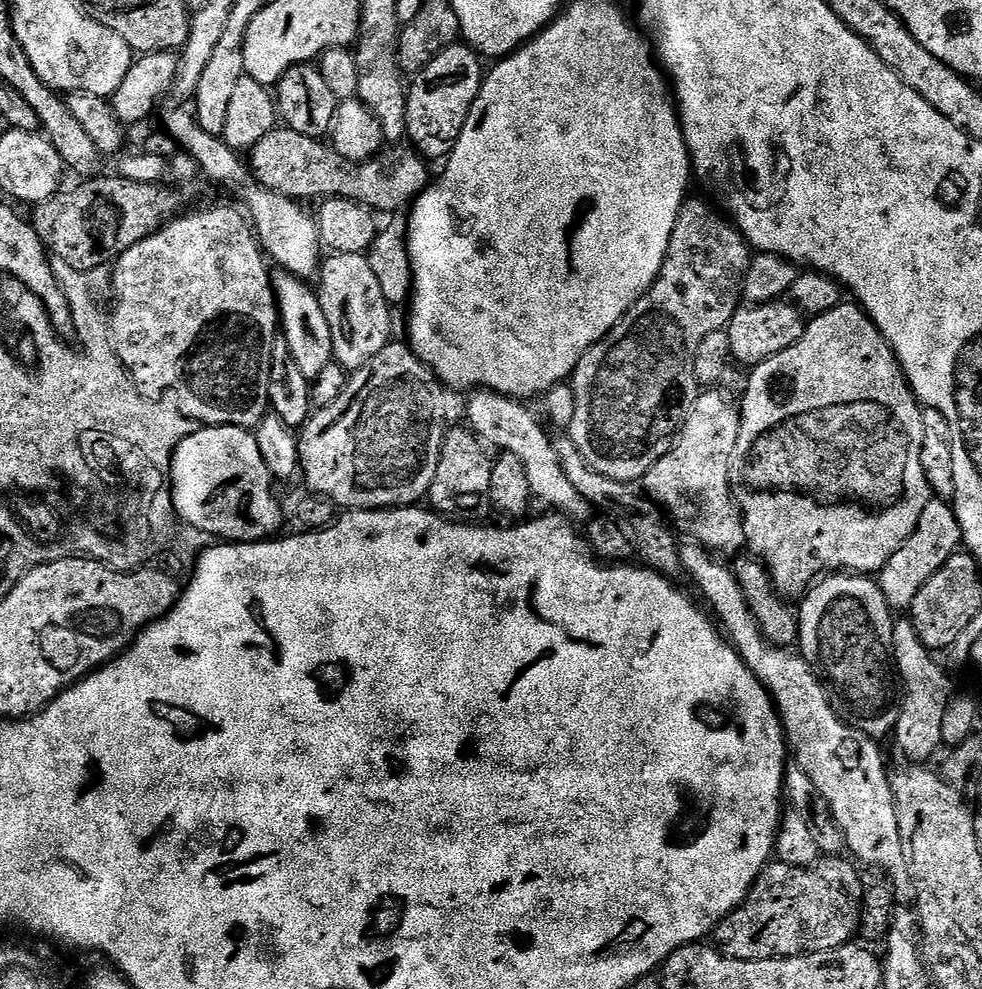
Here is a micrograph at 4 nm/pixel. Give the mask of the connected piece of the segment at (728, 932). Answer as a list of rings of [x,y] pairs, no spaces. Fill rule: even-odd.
[[[821,858],[810,868],[786,866],[779,862],[769,863],[764,871],[760,873],[760,876],[756,880],[756,885],[748,891],[747,898],[716,927],[714,933],[715,947],[723,952],[725,956],[729,956],[735,960],[781,960],[782,958],[790,958],[791,956],[805,956],[807,952],[833,952],[835,948],[840,948],[844,944],[849,943],[858,932],[861,904],[863,902],[866,884],[865,881],[860,881],[860,876],[856,873],[857,865],[851,859],[848,859],[849,861],[844,859]]]

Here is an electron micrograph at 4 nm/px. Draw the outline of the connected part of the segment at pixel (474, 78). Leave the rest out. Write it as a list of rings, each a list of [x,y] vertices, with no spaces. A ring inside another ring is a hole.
[[[457,42],[445,48],[425,68],[415,73],[407,89],[406,106],[407,139],[421,157],[429,161],[440,160],[452,155],[452,147],[458,142],[466,126],[466,118],[478,98],[484,84],[486,64],[479,52],[467,43]],[[429,156],[429,157],[428,157]],[[432,159],[432,160],[431,160]]]

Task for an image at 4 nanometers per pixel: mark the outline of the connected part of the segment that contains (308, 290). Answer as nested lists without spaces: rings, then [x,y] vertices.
[[[280,270],[272,276],[272,288],[276,292],[278,324],[282,329],[282,338],[288,344],[290,354],[294,358],[298,370],[306,374],[309,382],[318,378],[328,364],[333,363],[334,342],[330,338],[330,322],[326,322],[326,314],[322,314],[320,297],[311,283],[301,277],[291,276],[289,272]]]

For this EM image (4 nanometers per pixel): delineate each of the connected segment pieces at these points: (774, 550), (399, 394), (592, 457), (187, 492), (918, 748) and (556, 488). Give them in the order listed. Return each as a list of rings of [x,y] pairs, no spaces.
[[[841,302],[834,309],[811,317],[807,321],[802,338],[798,338],[798,342],[790,346],[790,350],[782,350],[782,354],[774,354],[769,360],[755,365],[748,380],[749,388],[745,390],[738,404],[740,433],[732,459],[730,482],[732,494],[736,497],[744,518],[744,539],[751,555],[764,561],[769,574],[772,575],[772,585],[785,598],[803,597],[818,574],[828,574],[833,570],[843,570],[848,574],[879,573],[884,563],[910,538],[910,534],[914,534],[918,518],[922,518],[922,510],[926,510],[926,506],[934,499],[932,487],[928,485],[928,479],[922,470],[924,408],[913,394],[888,340],[880,333],[878,326],[874,326],[874,322],[859,304]]]
[[[389,342],[385,348],[378,350],[378,354],[374,354],[374,358],[370,358],[370,362],[366,362],[366,366],[355,369],[349,375],[346,390],[338,398],[338,402],[334,402],[325,408],[316,408],[299,433],[300,472],[302,473],[302,480],[304,476],[305,482],[308,483],[307,491],[325,500],[332,501],[337,509],[370,512],[386,508],[407,508],[419,505],[427,497],[430,486],[434,482],[434,474],[438,474],[438,462],[442,454],[444,436],[448,433],[450,427],[450,421],[448,421],[448,396],[450,396],[450,392],[449,389],[445,388],[444,383],[437,378],[436,373],[431,368],[427,368],[416,357],[415,352],[407,343],[396,343]]]
[[[693,198],[685,199],[678,222],[674,226],[674,234],[670,234],[670,246],[666,250],[666,258],[662,262],[660,276],[652,283],[652,289],[629,310],[628,315],[625,316],[624,319],[617,324],[616,329],[606,337],[607,343],[612,343],[612,345],[607,348],[607,343],[601,342],[595,344],[595,346],[584,355],[584,359],[580,360],[576,371],[573,372],[570,377],[570,384],[572,388],[575,389],[574,418],[566,429],[567,439],[572,440],[574,446],[578,446],[582,458],[586,458],[586,462],[591,466],[593,472],[597,472],[606,478],[617,480],[626,485],[643,481],[645,474],[672,449],[673,440],[679,436],[681,428],[684,427],[684,419],[688,417],[689,410],[692,409],[696,397],[699,396],[702,391],[701,386],[696,382],[694,368],[695,355],[698,354],[699,343],[712,331],[727,329],[729,322],[734,318],[736,309],[741,307],[746,270],[750,266],[753,257],[748,241],[744,239],[744,236],[740,233],[735,223],[725,219],[715,207],[712,209],[710,205],[703,204],[700,200],[692,199]]]
[[[204,426],[194,431],[182,443],[177,444],[176,451],[172,453],[172,470],[171,470],[171,495],[172,504],[176,508],[176,513],[183,523],[199,531],[204,531],[211,538],[219,538],[224,542],[235,542],[237,544],[255,544],[261,540],[267,540],[280,528],[280,504],[276,501],[276,492],[274,481],[266,462],[262,458],[262,450],[258,450],[258,442],[255,435],[249,429],[235,428],[234,426]]]
[[[897,619],[892,625],[892,655],[894,672],[902,685],[900,717],[896,723],[894,741],[912,762],[928,762],[944,744],[943,714],[950,701],[948,682],[935,655],[918,638],[911,619]]]
[[[479,389],[475,391],[468,399],[468,406],[466,412],[468,414],[469,427],[489,447],[494,446],[496,450],[514,454],[515,457],[520,458],[522,466],[526,469],[526,478],[529,479],[531,492],[533,497],[540,503],[540,501],[552,508],[553,511],[564,515],[567,519],[581,524],[589,521],[594,514],[594,509],[588,500],[574,489],[570,480],[566,478],[565,471],[562,470],[561,464],[558,462],[558,454],[553,448],[553,439],[551,435],[547,435],[541,424],[536,420],[535,416],[527,409],[528,406],[519,400],[512,397],[499,395],[496,392],[490,392],[488,389]]]

